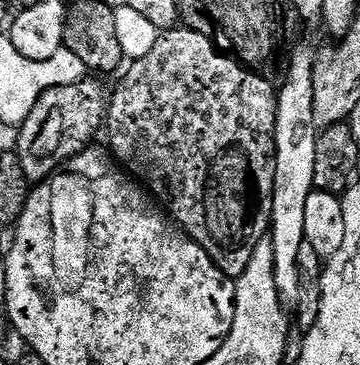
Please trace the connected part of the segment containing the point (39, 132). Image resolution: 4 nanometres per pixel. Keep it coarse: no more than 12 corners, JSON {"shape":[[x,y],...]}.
{"shape":[[95,81],[50,89],[24,119],[17,152],[43,183],[105,121]]}

